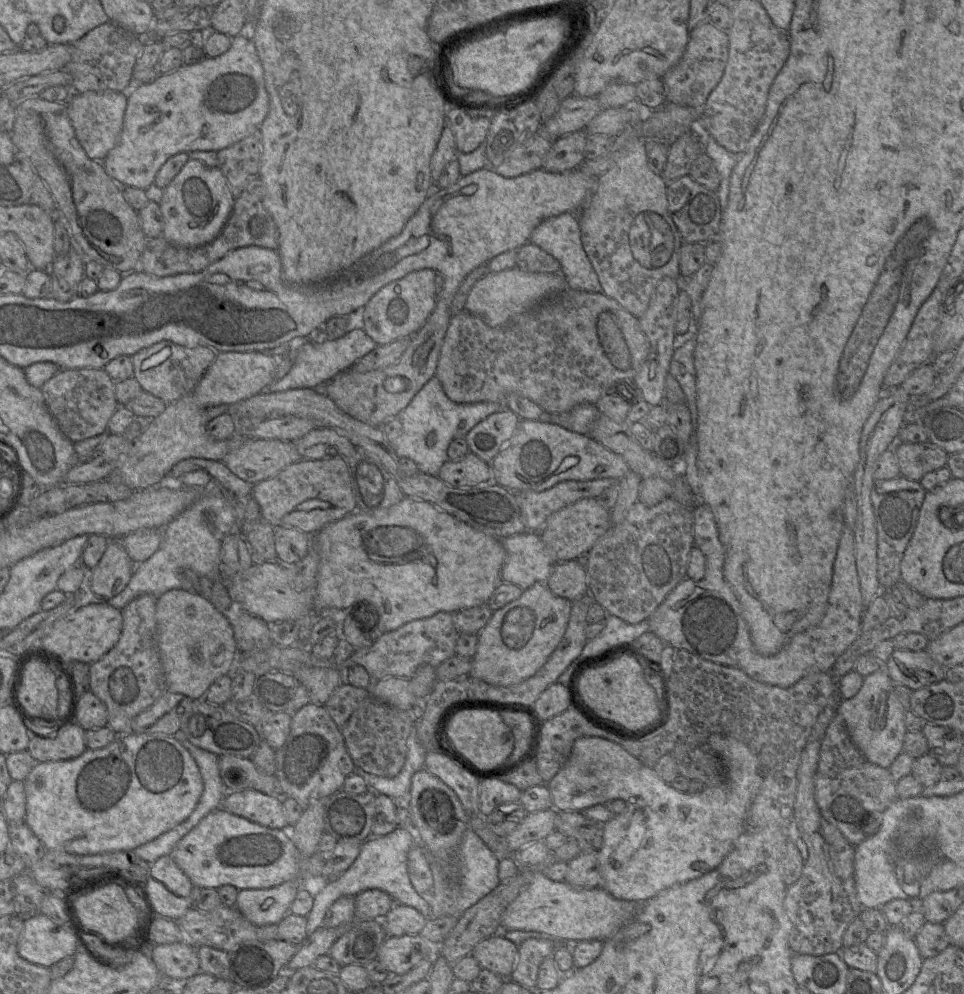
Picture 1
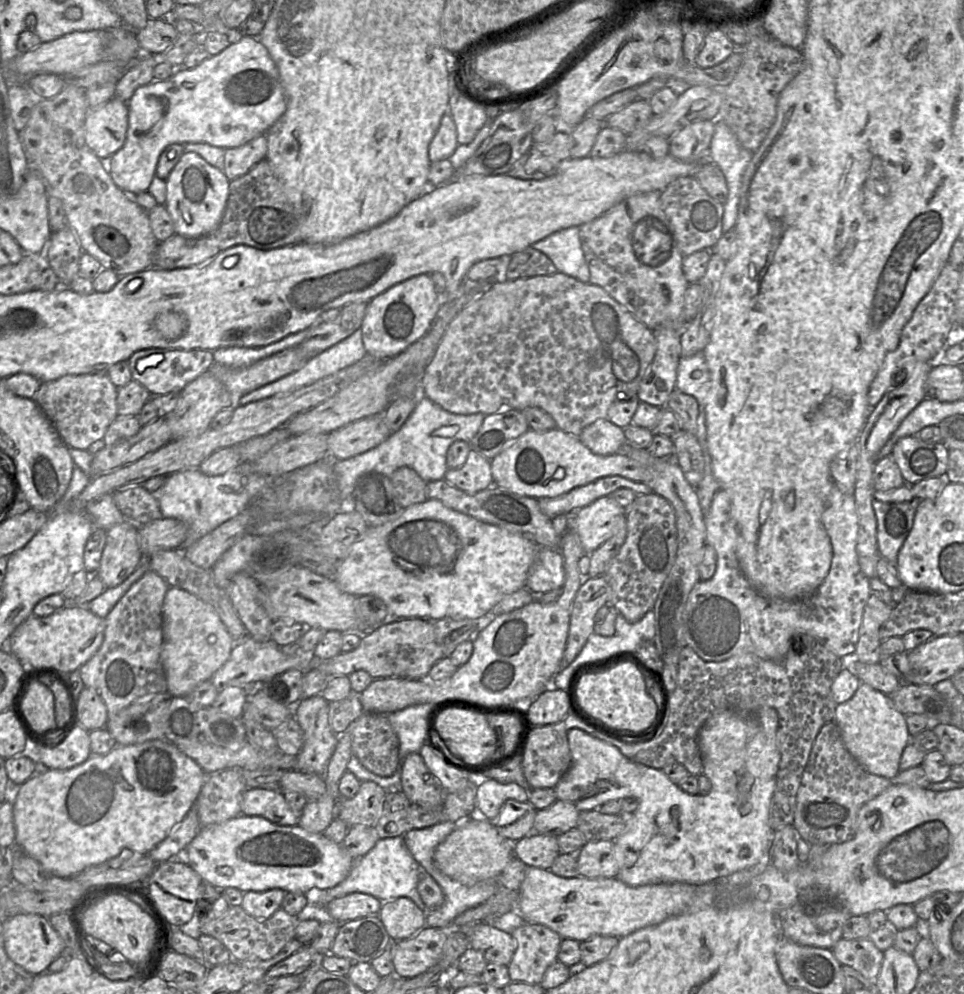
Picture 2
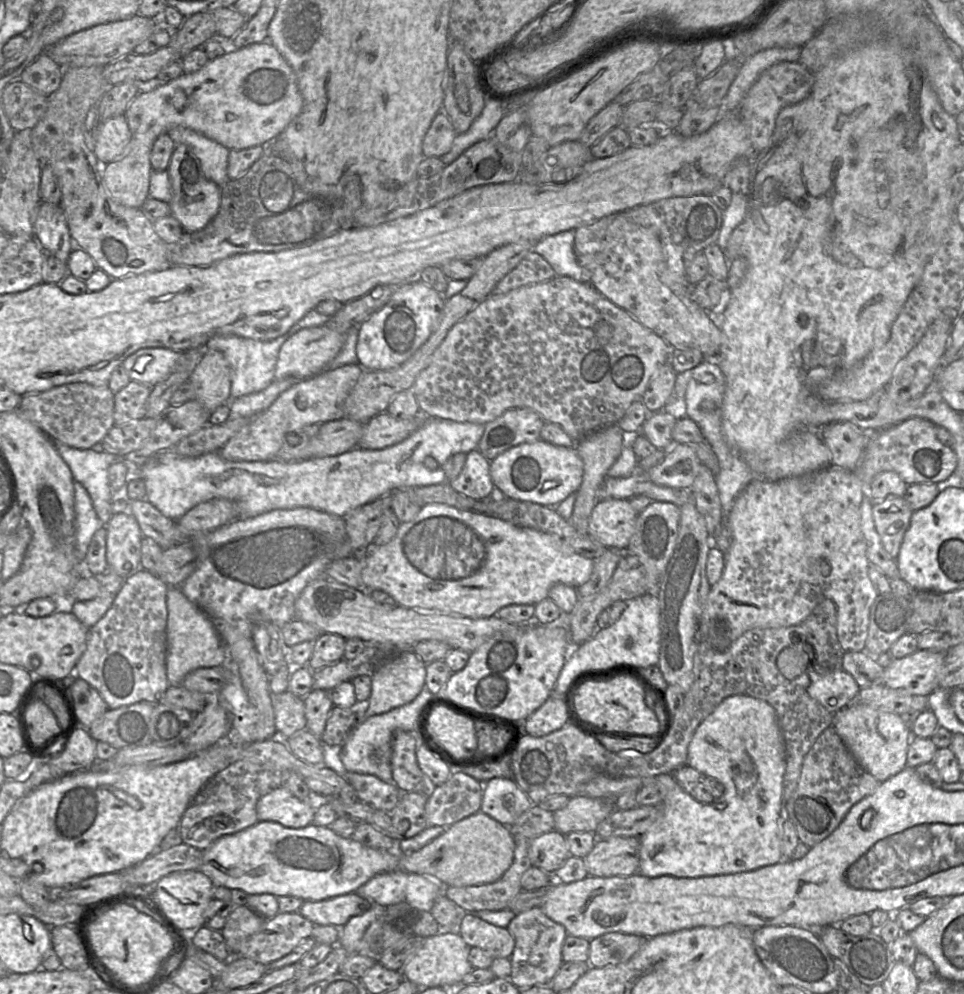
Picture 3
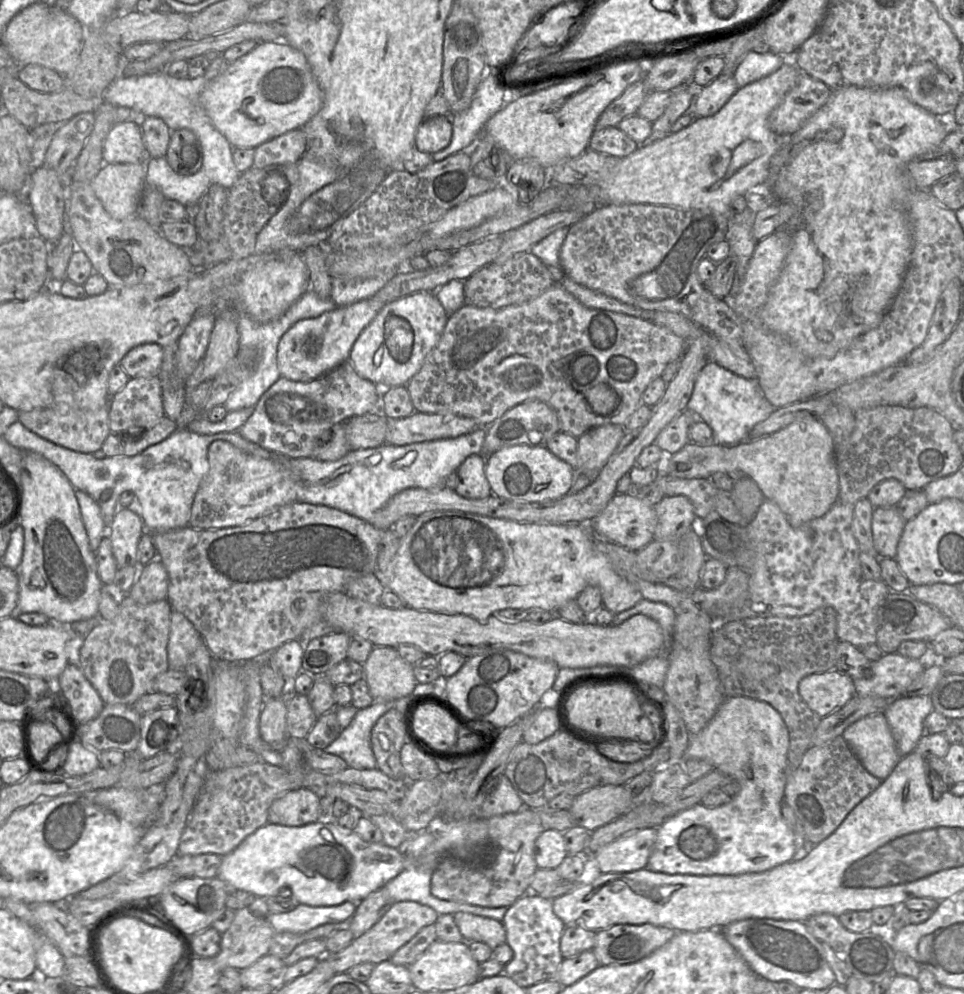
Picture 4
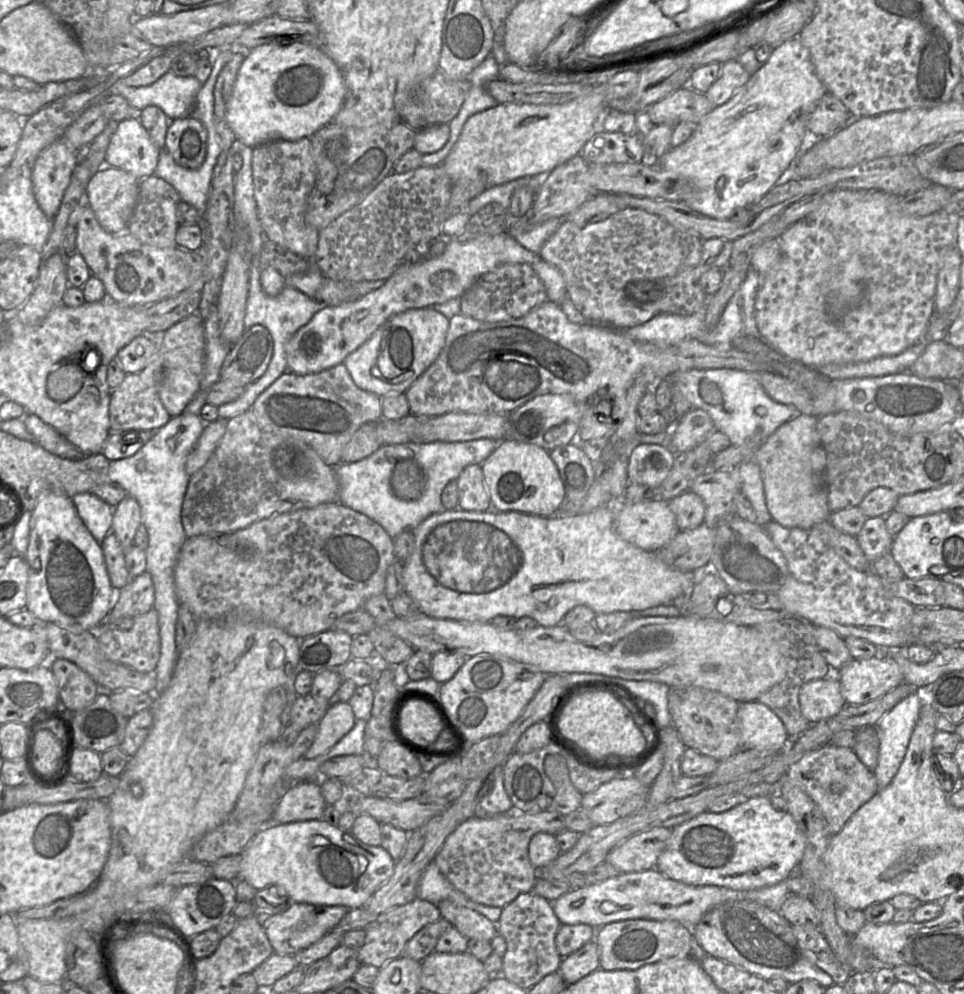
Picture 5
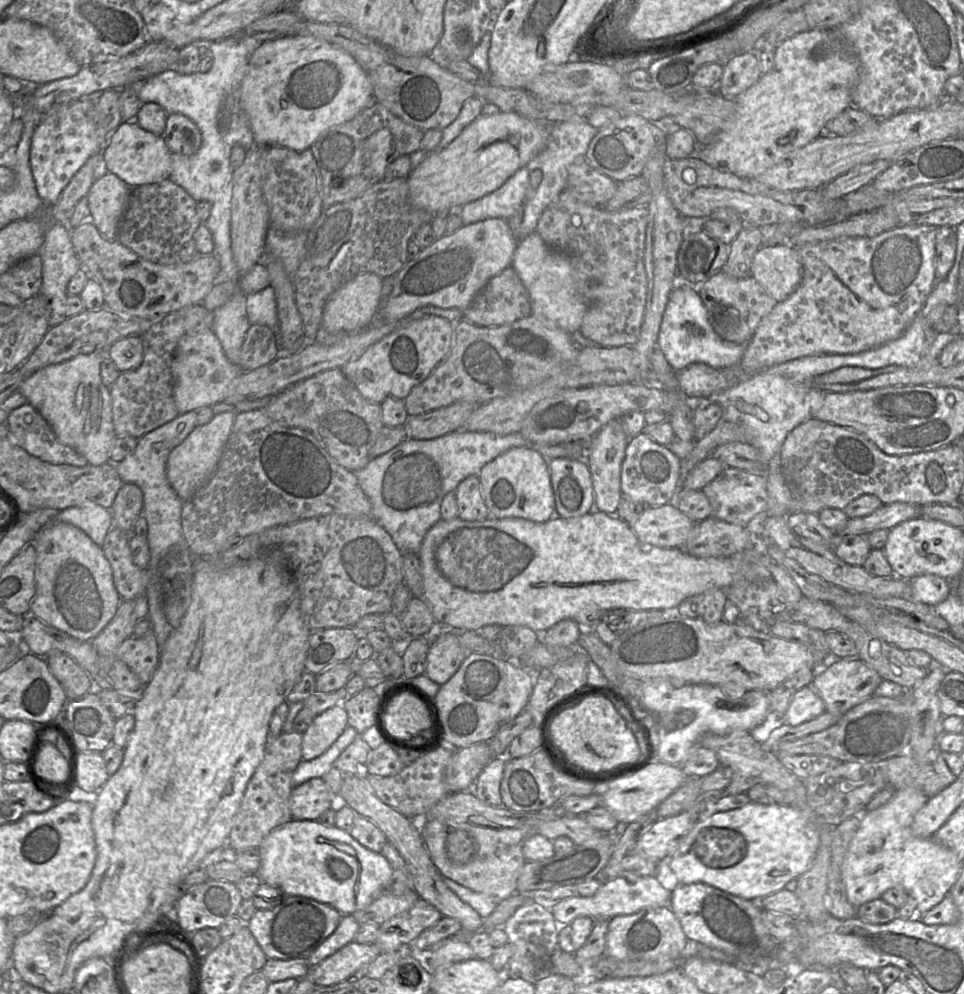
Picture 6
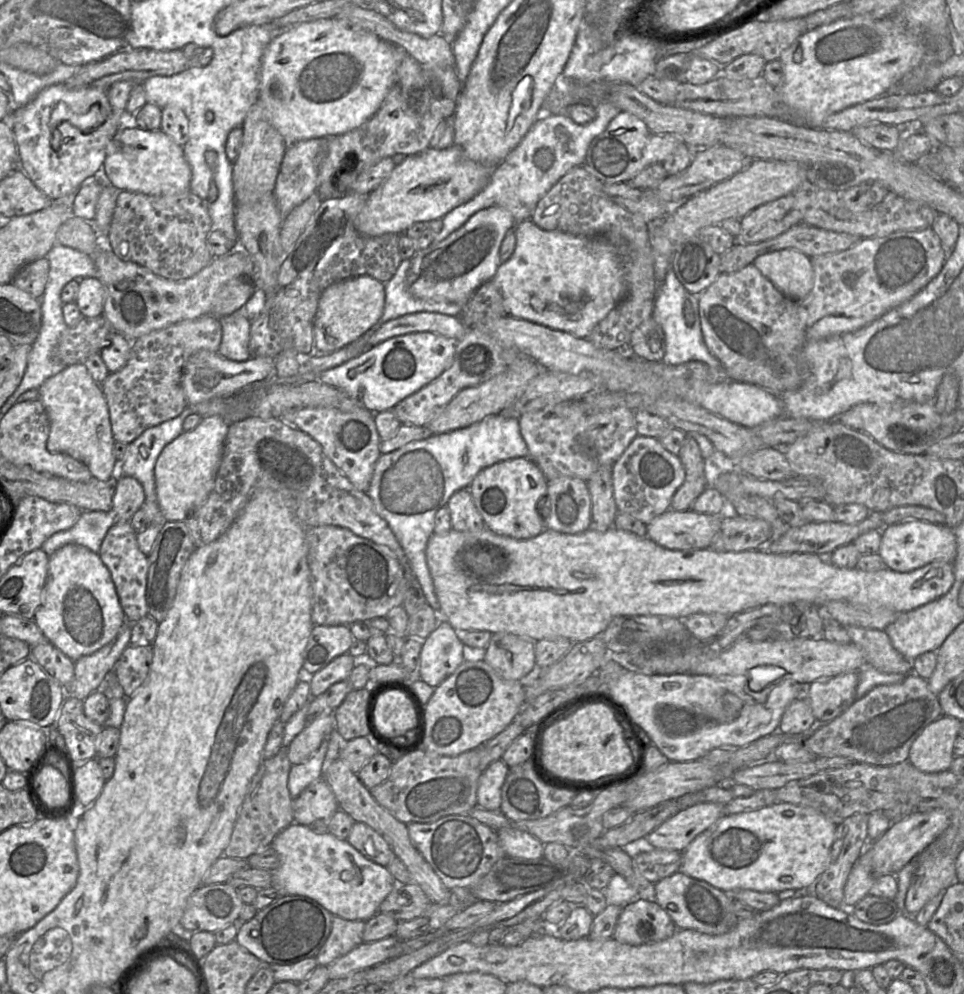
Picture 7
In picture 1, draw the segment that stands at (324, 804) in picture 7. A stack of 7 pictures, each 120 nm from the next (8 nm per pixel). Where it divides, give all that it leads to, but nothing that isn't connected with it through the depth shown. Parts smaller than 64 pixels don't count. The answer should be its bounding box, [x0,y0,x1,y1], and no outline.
[221,790,289,830]

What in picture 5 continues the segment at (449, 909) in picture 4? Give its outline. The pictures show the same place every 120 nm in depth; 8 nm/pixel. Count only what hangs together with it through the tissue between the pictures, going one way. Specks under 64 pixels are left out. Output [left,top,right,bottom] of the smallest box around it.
[416,861,502,924]

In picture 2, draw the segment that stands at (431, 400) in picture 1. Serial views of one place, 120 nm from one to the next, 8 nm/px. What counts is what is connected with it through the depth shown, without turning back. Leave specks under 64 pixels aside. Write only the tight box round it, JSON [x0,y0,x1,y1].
[333,395,486,502]

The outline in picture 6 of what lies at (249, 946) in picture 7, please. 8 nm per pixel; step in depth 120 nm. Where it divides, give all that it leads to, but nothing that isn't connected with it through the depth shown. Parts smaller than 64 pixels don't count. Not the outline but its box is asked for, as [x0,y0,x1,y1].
[247,896,342,959]

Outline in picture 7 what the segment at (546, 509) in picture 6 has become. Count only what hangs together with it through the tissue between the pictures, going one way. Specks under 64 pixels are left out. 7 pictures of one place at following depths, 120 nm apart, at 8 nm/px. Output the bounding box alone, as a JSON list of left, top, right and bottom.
[468,457,550,539]

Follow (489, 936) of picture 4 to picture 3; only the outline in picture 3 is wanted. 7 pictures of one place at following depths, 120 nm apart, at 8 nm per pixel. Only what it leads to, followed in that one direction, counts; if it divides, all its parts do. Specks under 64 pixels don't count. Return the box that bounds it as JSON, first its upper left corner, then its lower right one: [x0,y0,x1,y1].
[458,913,514,959]

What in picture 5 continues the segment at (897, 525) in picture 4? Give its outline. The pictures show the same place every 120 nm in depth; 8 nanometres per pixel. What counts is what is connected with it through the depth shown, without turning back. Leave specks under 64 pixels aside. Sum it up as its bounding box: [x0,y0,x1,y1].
[855,516,894,563]

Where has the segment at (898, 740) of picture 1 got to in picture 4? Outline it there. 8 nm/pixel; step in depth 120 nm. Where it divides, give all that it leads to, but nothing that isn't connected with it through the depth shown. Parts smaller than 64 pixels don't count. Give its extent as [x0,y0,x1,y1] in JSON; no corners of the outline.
[842,713,902,781]

